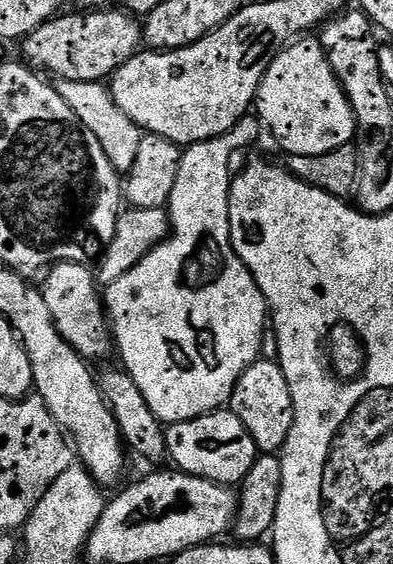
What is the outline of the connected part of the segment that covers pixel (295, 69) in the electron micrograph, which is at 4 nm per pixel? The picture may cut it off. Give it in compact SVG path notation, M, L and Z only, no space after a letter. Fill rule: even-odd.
M317 38L298 39L277 53L261 80L255 112L268 135L270 132L274 142L289 156L327 154L344 144L353 144L357 134L353 108Z

